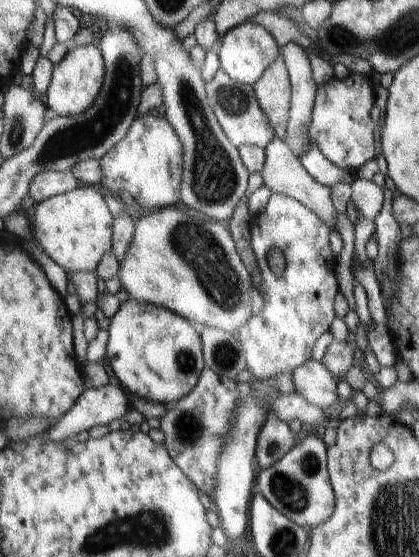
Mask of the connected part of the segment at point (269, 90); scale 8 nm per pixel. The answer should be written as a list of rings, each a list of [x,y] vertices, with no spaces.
[[[282,56],[264,72],[261,80],[254,84],[254,89],[276,136],[287,140],[292,110],[292,81]]]

